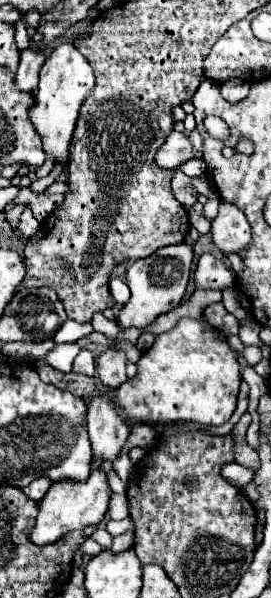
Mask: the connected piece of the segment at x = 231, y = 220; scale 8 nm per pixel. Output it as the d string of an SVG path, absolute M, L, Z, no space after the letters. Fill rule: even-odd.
M220 202L218 218L212 220L212 238L222 254L240 254L252 242L252 232L246 216L232 204Z

